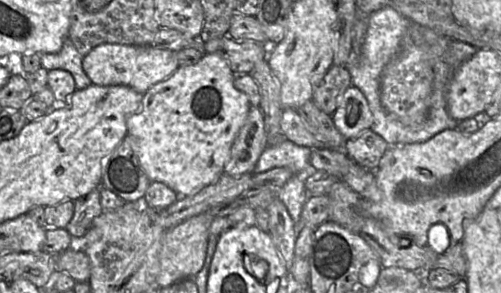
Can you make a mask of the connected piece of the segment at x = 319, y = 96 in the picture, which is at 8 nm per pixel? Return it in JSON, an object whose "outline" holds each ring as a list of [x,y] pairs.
{"outline":[[[332,65],[314,90],[312,101],[321,111],[332,116],[349,86],[351,86],[349,71],[345,67]]]}

